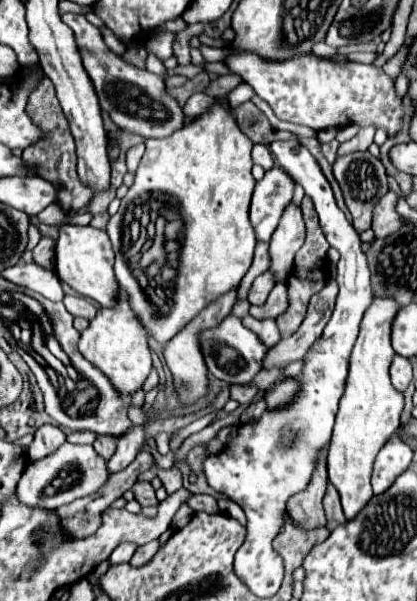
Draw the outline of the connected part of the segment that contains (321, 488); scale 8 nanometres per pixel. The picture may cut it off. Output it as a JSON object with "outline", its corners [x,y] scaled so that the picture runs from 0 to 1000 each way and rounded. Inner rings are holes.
{"outline":[[[782,747],[772,750],[753,794],[739,807],[734,817],[719,824],[705,824],[691,840],[695,840],[695,860],[715,877],[729,884],[748,884],[763,877],[782,877],[782,860],[777,860],[777,844],[772,844],[772,827],[782,820],[787,794],[782,794]]]}

